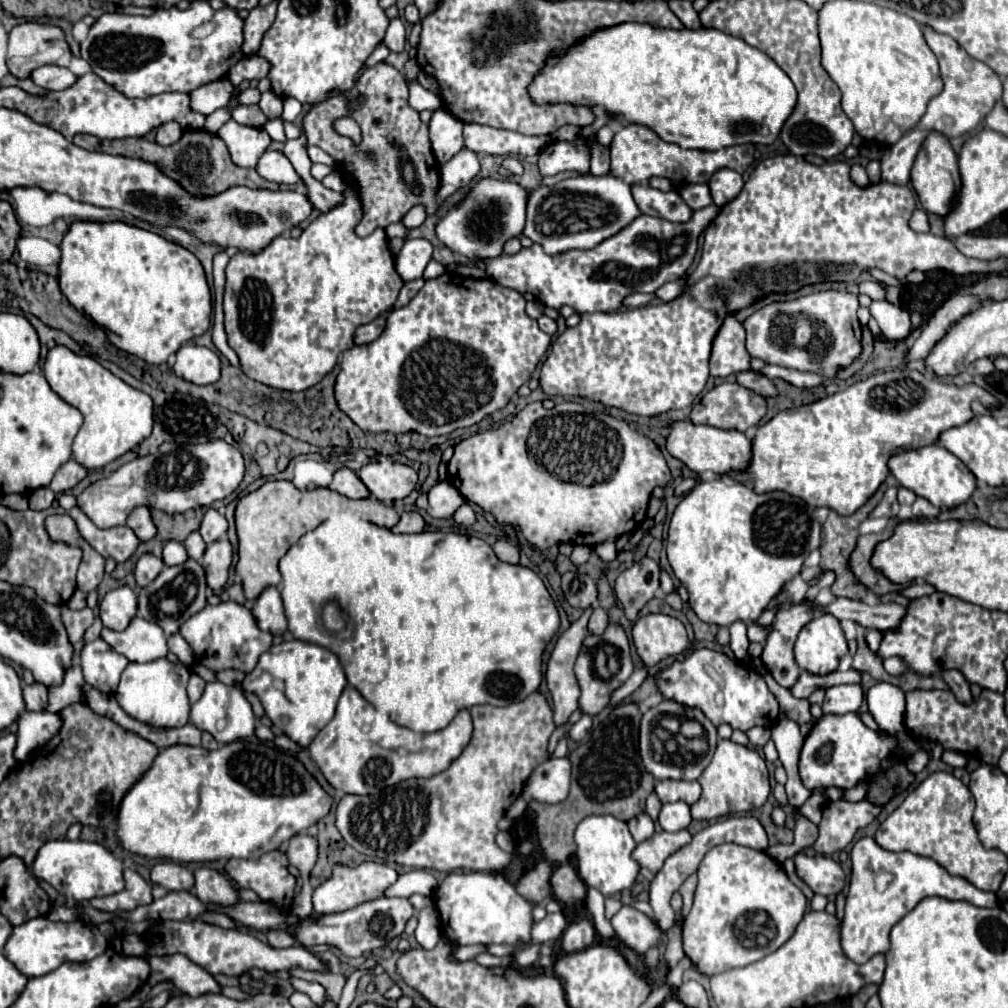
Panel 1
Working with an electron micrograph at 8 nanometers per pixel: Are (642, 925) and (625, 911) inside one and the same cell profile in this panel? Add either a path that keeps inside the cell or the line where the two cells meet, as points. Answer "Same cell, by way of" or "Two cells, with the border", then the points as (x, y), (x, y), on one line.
Same cell, by way of (642, 922)

